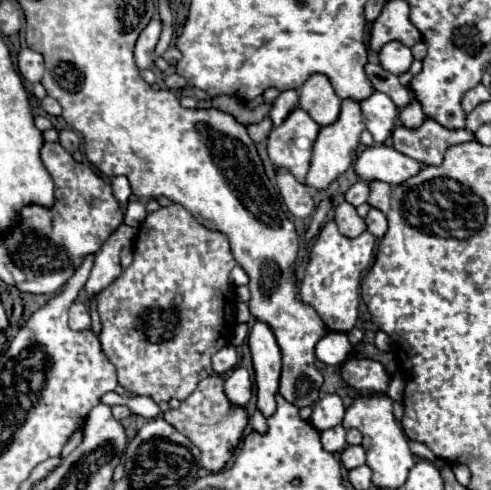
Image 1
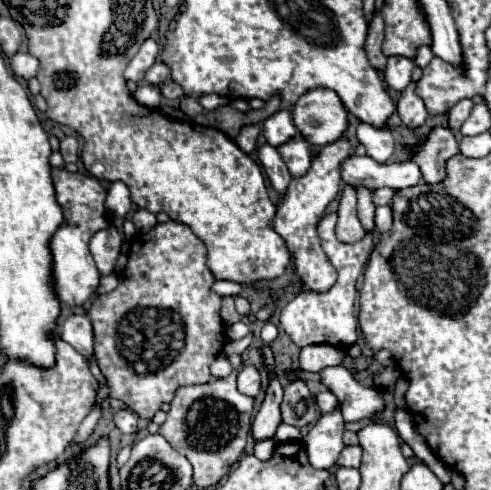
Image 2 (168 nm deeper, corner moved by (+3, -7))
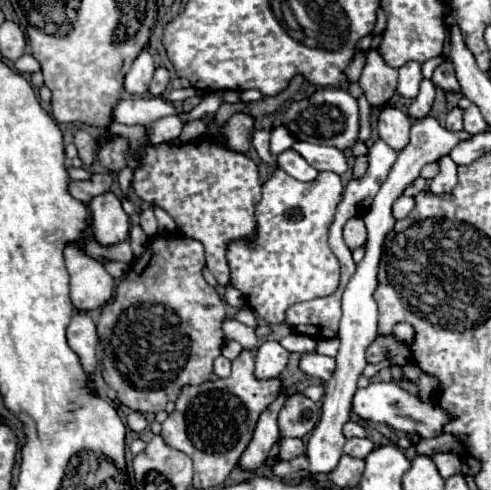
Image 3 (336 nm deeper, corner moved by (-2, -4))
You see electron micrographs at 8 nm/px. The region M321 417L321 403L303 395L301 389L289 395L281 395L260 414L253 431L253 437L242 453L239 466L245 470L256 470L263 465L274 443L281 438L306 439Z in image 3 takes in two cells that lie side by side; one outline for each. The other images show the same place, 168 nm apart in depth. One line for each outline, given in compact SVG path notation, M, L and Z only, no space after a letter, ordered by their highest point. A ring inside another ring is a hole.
M301 389L285 395L278 417L281 438L306 439L321 417L321 403L303 395Z
M285 395L279 396L260 414L253 437L242 453L239 466L245 470L256 470L263 465L274 443L281 439L278 417L285 403Z

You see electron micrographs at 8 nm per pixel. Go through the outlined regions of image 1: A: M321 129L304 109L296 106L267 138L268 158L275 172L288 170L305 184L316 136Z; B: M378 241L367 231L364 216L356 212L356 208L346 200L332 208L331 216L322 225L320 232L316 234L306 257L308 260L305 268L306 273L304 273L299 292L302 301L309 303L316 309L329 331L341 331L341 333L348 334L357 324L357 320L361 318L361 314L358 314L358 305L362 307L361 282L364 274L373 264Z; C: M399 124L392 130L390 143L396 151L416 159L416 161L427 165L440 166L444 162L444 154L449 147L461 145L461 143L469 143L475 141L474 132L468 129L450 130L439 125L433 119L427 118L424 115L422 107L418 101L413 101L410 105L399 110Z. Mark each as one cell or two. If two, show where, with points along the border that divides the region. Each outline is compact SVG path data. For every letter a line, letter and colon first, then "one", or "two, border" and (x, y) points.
A: one
B: two, border (331, 215), (337, 229), (344, 236), (353, 238), (366, 230)
C: two, border (426, 117), (415, 129), (399, 124)

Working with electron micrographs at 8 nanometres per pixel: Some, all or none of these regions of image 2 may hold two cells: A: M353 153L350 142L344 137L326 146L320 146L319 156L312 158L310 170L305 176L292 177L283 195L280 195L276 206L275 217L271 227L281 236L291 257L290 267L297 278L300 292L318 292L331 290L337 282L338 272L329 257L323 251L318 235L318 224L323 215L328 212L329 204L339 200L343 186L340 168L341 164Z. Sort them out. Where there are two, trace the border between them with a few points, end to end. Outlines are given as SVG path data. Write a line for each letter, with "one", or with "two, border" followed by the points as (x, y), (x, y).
A: one

